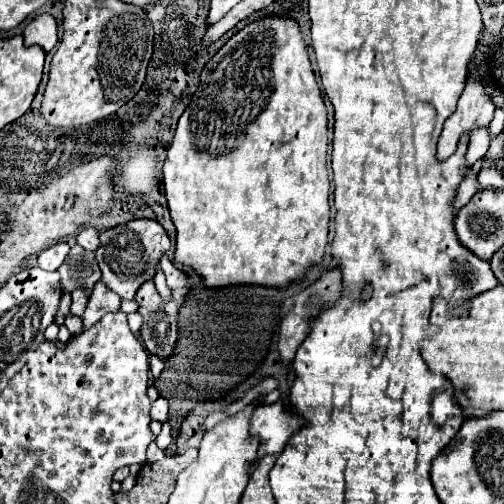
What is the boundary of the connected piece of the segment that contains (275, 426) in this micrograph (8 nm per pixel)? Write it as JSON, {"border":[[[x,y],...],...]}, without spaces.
{"border":[[[281,400],[275,404],[257,406],[249,422],[249,432],[253,436],[259,436],[259,450],[255,462],[249,464],[247,472],[253,474],[255,466],[263,456],[279,454],[297,428],[301,428],[301,420],[297,416],[287,414],[285,404]]]}

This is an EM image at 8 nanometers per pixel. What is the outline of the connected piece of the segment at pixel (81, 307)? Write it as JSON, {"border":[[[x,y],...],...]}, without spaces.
{"border":[[[79,288],[79,290],[73,290],[71,292],[73,296],[73,304],[71,304],[71,314],[75,316],[81,316],[87,308],[87,300],[89,300],[89,292],[85,292],[85,288]]]}

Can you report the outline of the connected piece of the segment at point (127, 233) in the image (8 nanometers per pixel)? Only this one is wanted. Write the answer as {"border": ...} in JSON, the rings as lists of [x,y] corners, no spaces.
{"border":[[[135,218],[127,224],[101,232],[101,246],[97,248],[95,256],[101,268],[103,284],[123,300],[133,300],[137,288],[155,276],[155,266],[169,248],[171,242],[165,228],[157,220],[149,218]]]}

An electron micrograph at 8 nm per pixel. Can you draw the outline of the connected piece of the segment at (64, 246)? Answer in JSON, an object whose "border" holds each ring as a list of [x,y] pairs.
{"border":[[[57,242],[53,246],[49,246],[47,250],[43,250],[39,254],[39,266],[43,270],[57,270],[61,266],[61,262],[65,260],[65,256],[69,254],[69,244],[67,242]]]}

